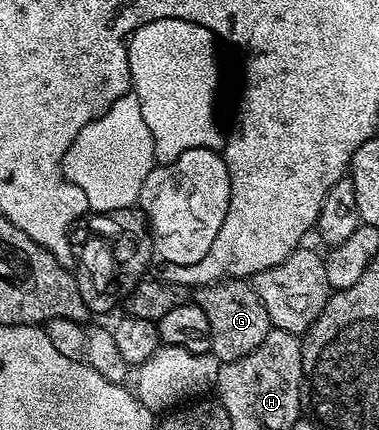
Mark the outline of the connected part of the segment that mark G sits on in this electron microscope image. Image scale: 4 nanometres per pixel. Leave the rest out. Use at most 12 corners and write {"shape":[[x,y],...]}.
{"shape":[[245,279],[193,289],[222,362],[252,354],[271,330]]}

